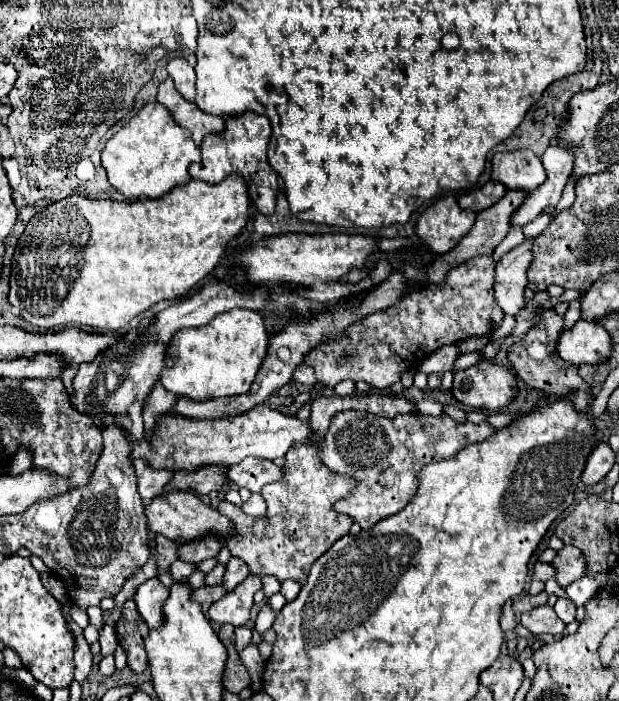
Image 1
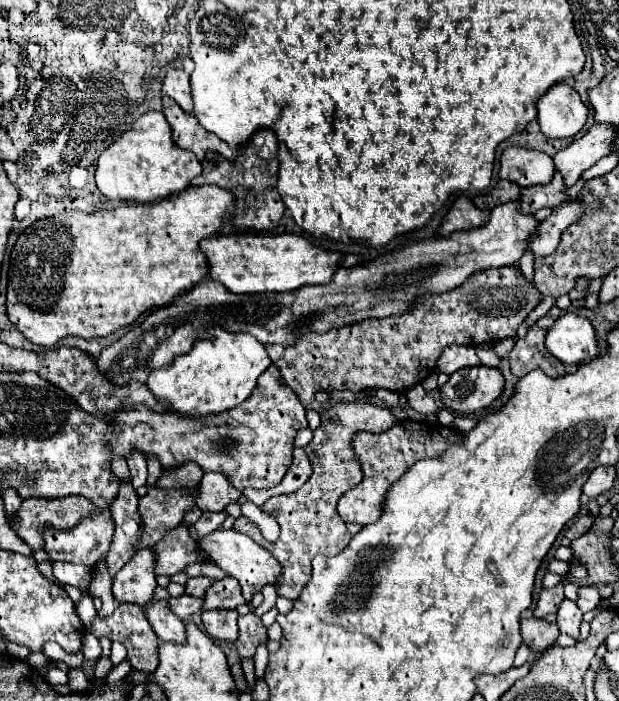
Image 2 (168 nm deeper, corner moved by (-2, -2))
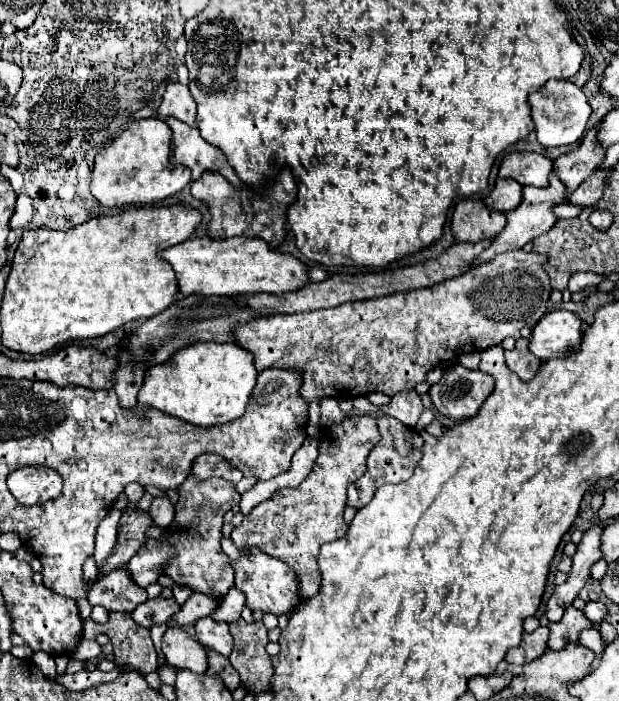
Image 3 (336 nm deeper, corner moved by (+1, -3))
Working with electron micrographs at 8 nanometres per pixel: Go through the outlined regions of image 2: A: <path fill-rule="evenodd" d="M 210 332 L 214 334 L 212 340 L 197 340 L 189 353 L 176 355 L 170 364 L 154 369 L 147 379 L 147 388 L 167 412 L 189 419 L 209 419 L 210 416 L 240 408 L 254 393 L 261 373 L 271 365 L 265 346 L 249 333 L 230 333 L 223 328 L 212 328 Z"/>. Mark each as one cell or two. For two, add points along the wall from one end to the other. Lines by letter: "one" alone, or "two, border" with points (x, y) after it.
A: one

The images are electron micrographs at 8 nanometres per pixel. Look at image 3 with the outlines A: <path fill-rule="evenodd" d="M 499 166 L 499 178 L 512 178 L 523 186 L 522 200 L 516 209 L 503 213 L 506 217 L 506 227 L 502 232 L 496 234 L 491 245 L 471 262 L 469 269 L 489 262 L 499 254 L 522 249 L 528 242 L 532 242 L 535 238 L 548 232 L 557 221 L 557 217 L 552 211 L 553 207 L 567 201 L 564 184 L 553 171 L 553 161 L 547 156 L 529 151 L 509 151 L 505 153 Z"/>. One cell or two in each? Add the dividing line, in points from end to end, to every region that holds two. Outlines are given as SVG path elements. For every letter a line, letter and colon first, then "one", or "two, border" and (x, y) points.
A: two, border (553, 171), (549, 174), (547, 185), (534, 186), (526, 184), (523, 186)

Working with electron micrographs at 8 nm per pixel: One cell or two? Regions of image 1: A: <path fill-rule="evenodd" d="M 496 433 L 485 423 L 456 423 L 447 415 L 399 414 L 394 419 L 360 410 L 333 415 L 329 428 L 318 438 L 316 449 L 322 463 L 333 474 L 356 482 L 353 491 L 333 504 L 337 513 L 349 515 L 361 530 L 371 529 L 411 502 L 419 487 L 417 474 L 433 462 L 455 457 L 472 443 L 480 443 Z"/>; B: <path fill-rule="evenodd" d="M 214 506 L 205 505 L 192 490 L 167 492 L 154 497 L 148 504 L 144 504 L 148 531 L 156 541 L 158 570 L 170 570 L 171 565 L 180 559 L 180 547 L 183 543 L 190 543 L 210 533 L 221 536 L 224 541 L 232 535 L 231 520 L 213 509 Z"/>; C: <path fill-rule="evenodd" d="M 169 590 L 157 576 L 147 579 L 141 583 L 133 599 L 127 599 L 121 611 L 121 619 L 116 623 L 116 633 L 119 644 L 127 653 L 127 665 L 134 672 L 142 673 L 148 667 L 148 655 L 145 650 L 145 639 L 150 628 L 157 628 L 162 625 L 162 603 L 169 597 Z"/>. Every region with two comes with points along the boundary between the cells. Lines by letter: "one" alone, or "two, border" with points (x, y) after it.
A: one
B: two, border (153, 537), (160, 534), (166, 538), (178, 539), (182, 543)
C: two, border (134, 599), (137, 612), (150, 627)

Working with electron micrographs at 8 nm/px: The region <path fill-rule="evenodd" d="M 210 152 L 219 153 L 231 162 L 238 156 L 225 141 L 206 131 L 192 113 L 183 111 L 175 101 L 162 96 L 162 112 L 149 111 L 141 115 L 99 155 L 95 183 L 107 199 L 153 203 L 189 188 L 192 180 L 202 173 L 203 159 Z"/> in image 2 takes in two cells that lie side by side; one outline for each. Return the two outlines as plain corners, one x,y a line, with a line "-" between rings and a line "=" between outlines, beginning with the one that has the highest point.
162,96
162,113
171,127
173,144
181,150
193,152
199,162
203,162
210,152
219,153
231,162
237,159
238,152
230,149
225,141
213,133
206,131
192,113
180,109
169,97
=
149,111
141,115
127,132
122,133
122,136
114,140
112,145
103,150
97,161
94,179
97,189
107,199
141,204
153,203
176,193
182,193
191,186
192,180
195,180
200,173
202,173
202,162
197,160
195,154
181,150
173,144
172,130
165,120
165,115
159,111

